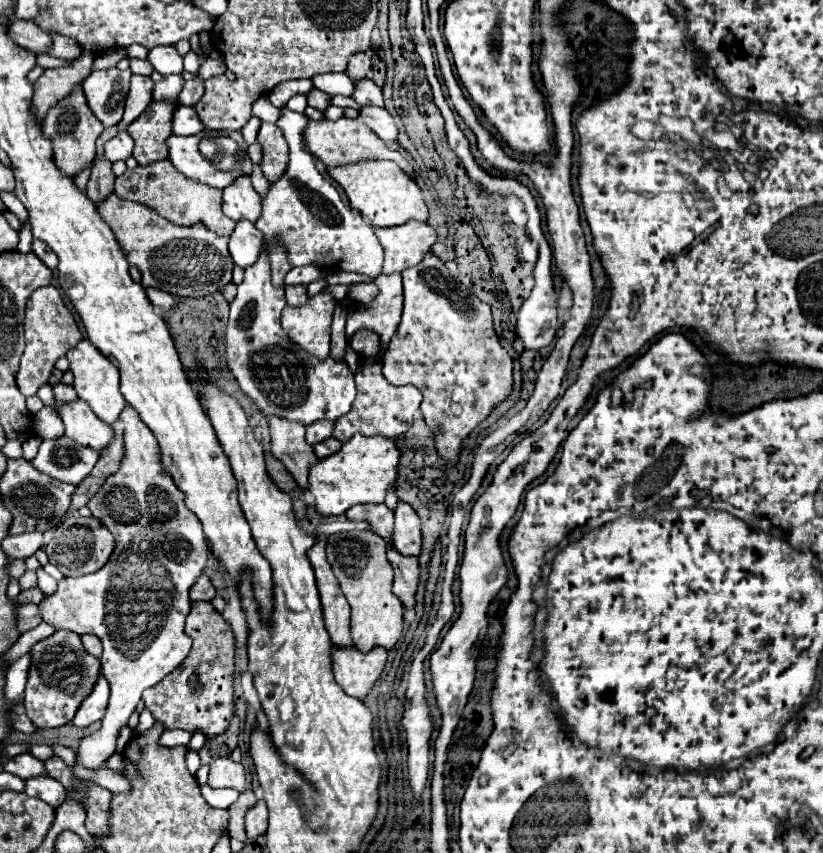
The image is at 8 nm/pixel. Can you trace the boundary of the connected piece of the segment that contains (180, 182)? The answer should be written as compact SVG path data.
M160 160L150 166L136 166L134 170L126 170L122 176L116 178L114 192L126 200L148 204L150 210L158 212L162 218L166 218L178 226L204 224L210 232L216 232L222 236L228 236L234 230L234 220L224 216L224 212L220 208L222 190L188 180L172 166L170 160Z

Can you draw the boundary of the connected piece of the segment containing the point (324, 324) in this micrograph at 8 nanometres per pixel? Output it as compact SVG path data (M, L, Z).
M318 292L302 308L286 306L282 310L282 330L294 340L300 348L310 350L312 356L326 358L330 352L330 324L336 300Z

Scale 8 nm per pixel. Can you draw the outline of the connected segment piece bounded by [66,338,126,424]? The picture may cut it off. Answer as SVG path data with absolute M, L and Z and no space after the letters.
M86 338L78 342L74 348L70 348L66 358L70 360L70 370L74 374L74 388L78 398L84 400L98 414L100 420L104 420L106 424L114 424L122 408L126 406L124 396L118 390L118 368L110 360L106 360L106 356L102 356L102 352L98 352L94 344L90 344L90 340Z

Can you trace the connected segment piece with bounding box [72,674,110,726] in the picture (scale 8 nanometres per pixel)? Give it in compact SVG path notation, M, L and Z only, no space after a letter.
M100 674L90 696L86 696L86 700L82 700L72 724L76 726L88 726L92 722L98 722L102 720L104 716L104 710L108 706L108 694L110 694L110 686L108 686L108 680Z

